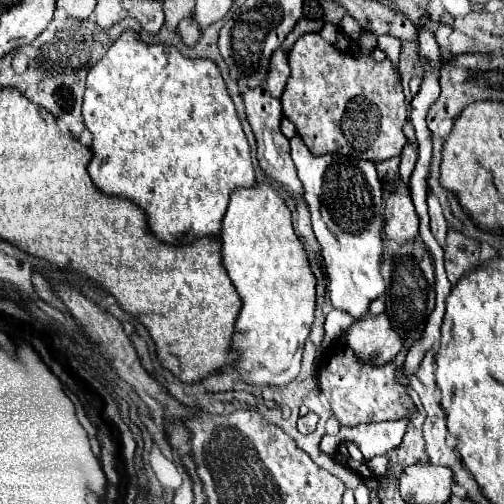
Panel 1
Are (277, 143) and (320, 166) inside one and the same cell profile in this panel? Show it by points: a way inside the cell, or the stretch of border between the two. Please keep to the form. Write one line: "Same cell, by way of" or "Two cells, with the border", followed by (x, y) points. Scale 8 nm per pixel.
Two cells, with the border (289, 140), (289, 154), (291, 155), (294, 165), (296, 166), (298, 177), (300, 178), (302, 185), (304, 186), (305, 201)

